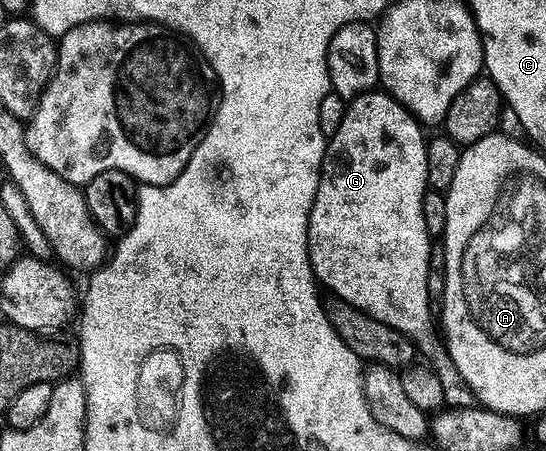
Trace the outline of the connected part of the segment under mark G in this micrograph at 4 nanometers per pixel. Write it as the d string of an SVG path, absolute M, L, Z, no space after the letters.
M384 91L361 93L346 104L343 123L339 123L339 131L335 131L335 135L328 138L325 147L325 158L321 160L321 178L319 179L319 187L315 191L315 199L309 216L309 262L313 268L314 278L324 288L326 285L329 288L328 292L332 296L342 297L347 303L359 307L359 311L379 319L379 323L387 323L387 327L395 327L395 331L399 331L413 342L414 346L419 350L420 356L422 353L425 356L422 358L432 365L434 371L439 375L439 379L443 383L443 399L448 408L471 409L478 404L477 396L473 394L473 389L465 382L463 375L459 375L459 367L455 367L455 359L451 359L444 340L439 336L438 326L431 315L428 314L427 277L431 238L427 227L424 225L423 217L423 201L427 190L427 151L425 150L427 137L426 134L423 135L421 132L423 132L423 129L417 118L408 109L404 109L394 97L390 97Z

